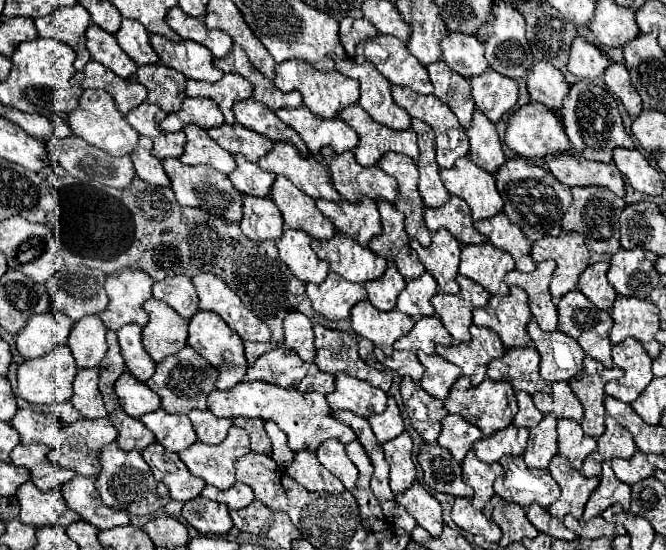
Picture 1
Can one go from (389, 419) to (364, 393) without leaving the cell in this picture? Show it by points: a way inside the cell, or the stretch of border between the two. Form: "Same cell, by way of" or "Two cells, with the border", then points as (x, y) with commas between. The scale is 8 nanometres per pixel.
Two cells, with the border (368, 418), (371, 417), (371, 415), (383, 413), (383, 411), (386, 409), (386, 402), (388, 397)

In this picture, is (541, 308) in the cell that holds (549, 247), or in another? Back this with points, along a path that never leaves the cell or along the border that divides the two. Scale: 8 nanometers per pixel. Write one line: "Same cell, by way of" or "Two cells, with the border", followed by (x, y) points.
Two cells, with the border (536, 264), (546, 260), (553, 260), (556, 263), (550, 282), (552, 300), (556, 301)

